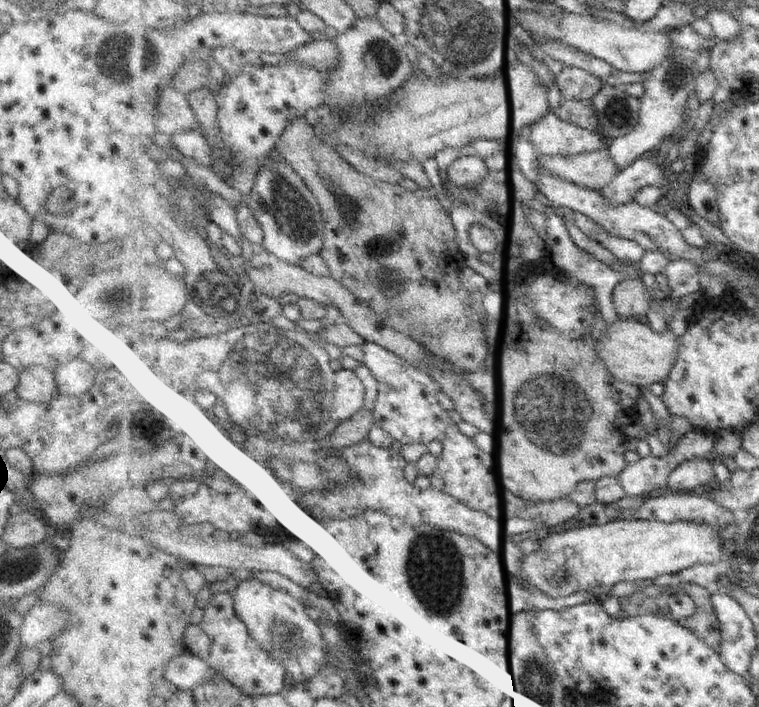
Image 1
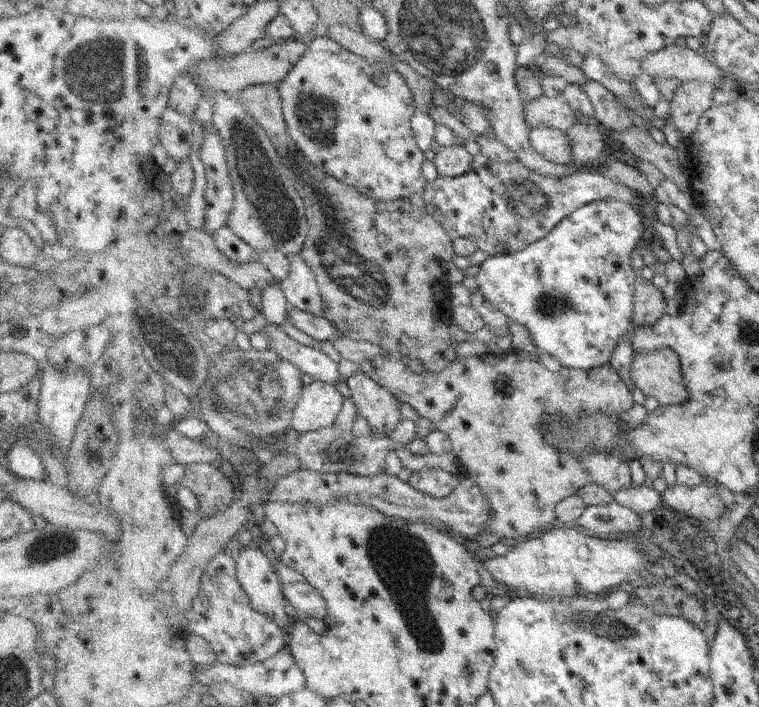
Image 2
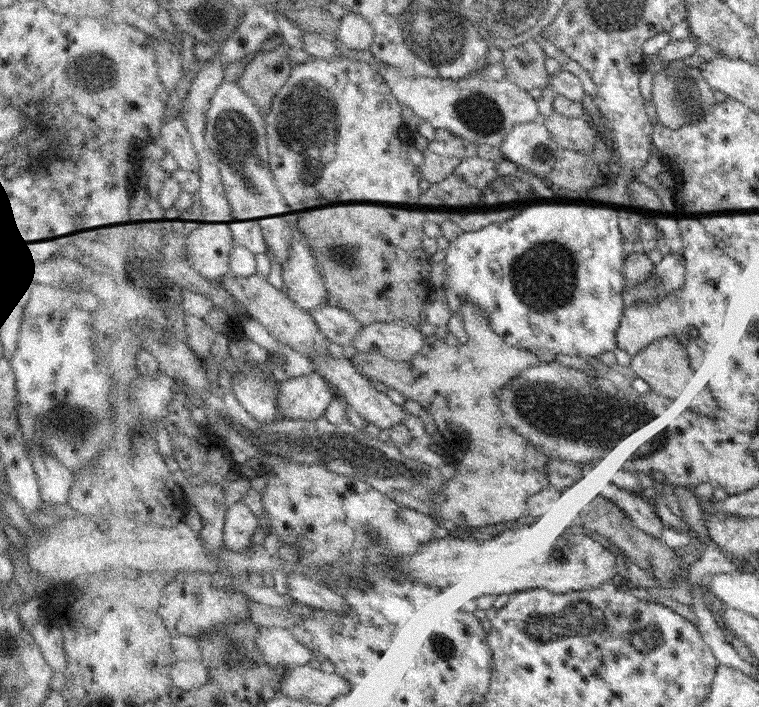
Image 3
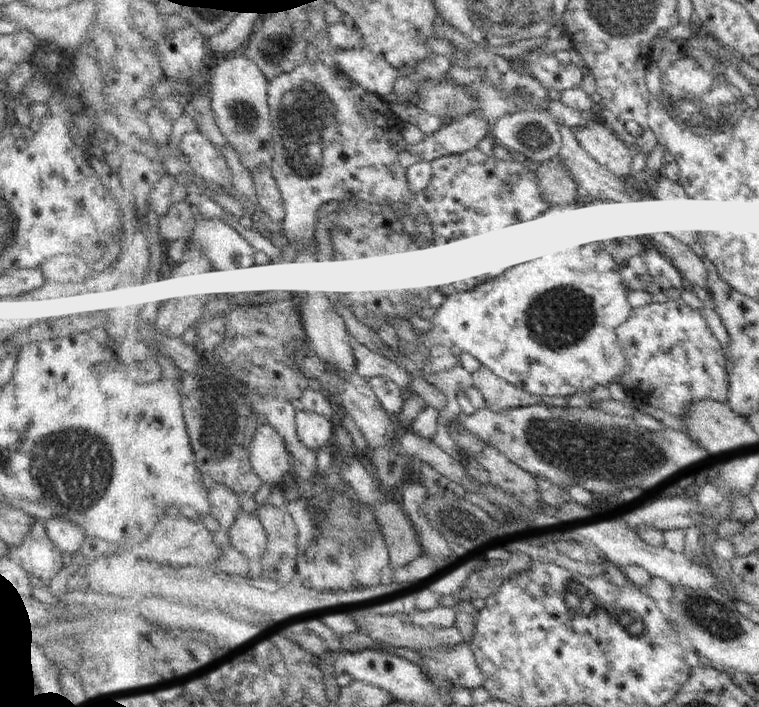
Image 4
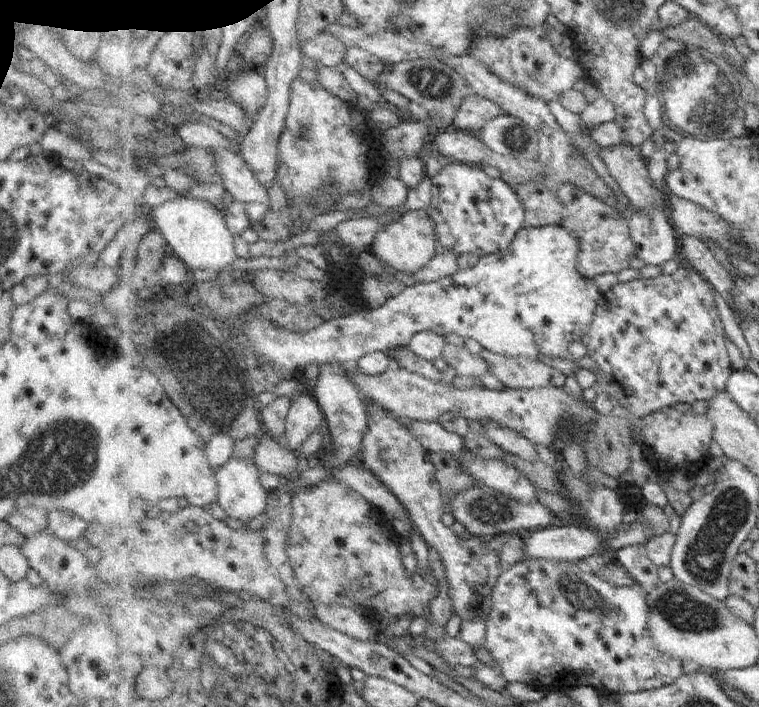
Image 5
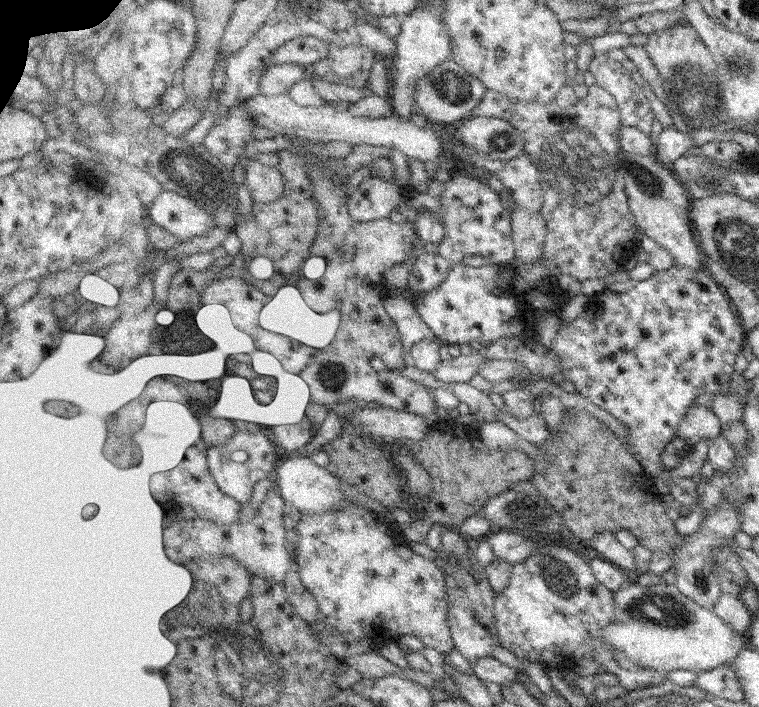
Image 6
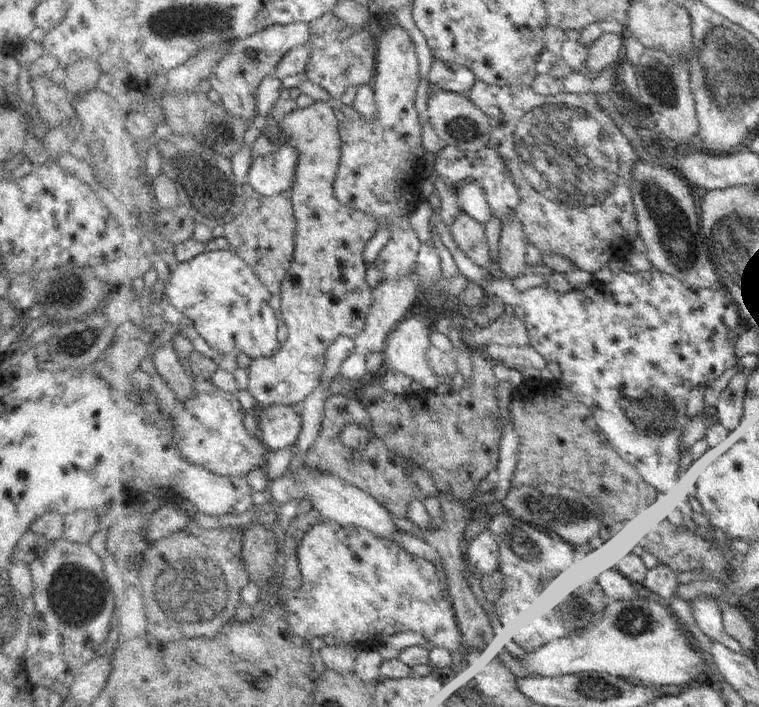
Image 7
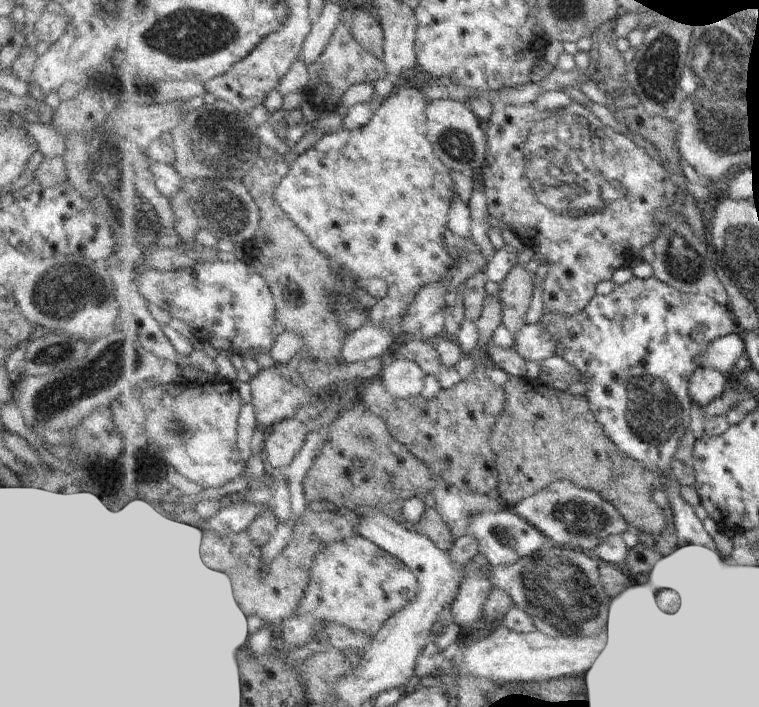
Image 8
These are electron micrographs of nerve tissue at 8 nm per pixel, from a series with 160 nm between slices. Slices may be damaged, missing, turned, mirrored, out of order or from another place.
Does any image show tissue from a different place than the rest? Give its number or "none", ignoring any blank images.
none

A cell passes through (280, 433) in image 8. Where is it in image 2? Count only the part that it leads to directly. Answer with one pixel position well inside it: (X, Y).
(322, 403)

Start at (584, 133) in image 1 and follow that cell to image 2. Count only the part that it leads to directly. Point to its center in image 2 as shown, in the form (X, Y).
(555, 145)

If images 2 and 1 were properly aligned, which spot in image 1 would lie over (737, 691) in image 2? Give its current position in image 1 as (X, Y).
(737, 684)

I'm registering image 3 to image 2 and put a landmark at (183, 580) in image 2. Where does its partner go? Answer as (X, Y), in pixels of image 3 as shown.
(174, 569)

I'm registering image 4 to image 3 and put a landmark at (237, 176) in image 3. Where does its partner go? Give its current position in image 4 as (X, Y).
(245, 168)

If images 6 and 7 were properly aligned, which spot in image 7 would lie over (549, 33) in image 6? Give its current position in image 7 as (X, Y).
(538, 19)

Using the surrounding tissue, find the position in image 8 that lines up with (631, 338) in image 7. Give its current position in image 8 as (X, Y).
(635, 343)

